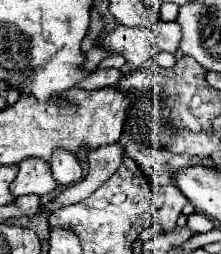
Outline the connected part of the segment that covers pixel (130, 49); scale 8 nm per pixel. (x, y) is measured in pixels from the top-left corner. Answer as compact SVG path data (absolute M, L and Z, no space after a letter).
M156 22L152 26L116 26L106 34L98 46L120 54L132 68L142 68L156 52L176 52L182 38L182 30L174 22Z

